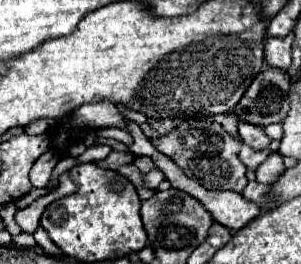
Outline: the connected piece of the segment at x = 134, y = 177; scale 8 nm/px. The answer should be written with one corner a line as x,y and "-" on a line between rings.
134,163
118,167
118,173
120,173
120,175
124,175
124,177
126,177
132,185
136,185
136,187
142,187
142,185
144,185
144,181
142,181
142,173
138,171
138,167
136,167

